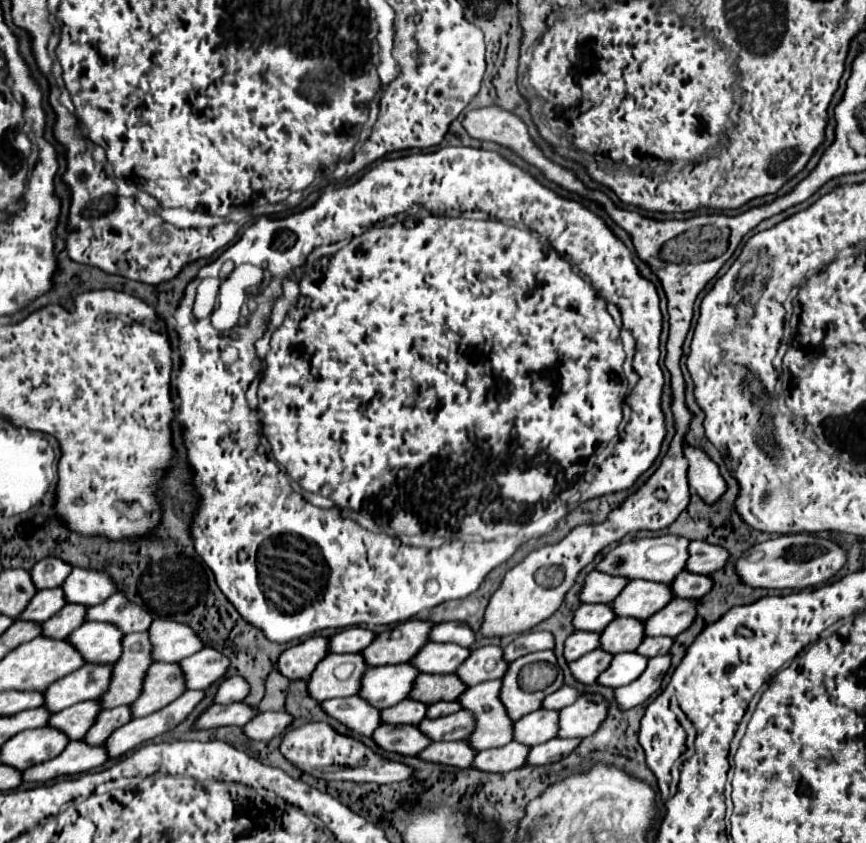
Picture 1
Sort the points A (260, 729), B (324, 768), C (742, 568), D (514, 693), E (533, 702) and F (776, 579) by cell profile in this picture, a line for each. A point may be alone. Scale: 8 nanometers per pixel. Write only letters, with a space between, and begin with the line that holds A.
A
B
C F
D E

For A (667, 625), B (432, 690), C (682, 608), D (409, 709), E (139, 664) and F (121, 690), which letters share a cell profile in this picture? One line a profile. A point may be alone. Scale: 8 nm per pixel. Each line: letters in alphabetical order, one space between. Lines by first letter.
A C
B
D
E F

